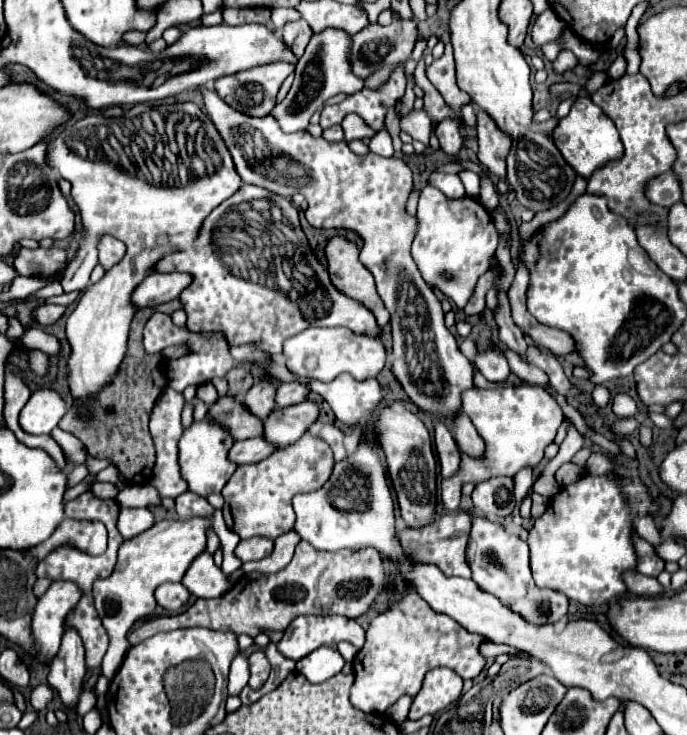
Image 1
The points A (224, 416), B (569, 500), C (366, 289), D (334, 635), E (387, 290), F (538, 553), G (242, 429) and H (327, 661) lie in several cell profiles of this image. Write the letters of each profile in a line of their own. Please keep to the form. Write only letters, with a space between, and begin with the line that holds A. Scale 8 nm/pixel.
A G
B F
C
D
E
H

